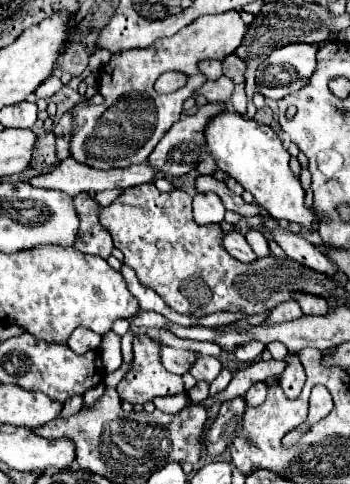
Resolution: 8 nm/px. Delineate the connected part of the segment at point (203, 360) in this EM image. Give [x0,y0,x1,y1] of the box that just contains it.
[190,355,222,383]

